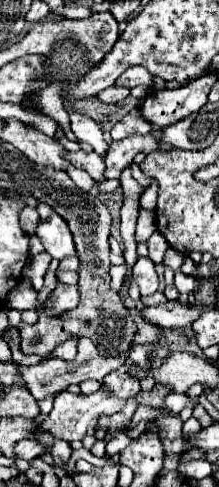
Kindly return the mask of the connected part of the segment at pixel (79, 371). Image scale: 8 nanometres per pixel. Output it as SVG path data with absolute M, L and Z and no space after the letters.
M82 338L78 342L78 356L74 360L62 360L62 358L46 358L46 360L40 360L36 366L18 366L20 372L22 372L22 378L26 382L26 388L30 388L30 394L38 400L44 400L46 396L50 394L58 394L62 390L66 390L70 384L80 384L84 380L98 380L101 386L104 384L104 376L110 374L112 370L120 368L122 362L126 360L124 358L104 358L96 352L96 346L88 340L88 338Z

